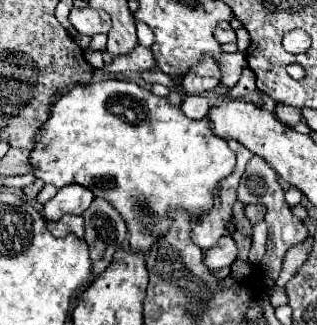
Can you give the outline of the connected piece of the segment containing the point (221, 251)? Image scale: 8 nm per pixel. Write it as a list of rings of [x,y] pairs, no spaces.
[[[225,235],[223,239],[219,239],[215,247],[203,251],[203,263],[211,271],[229,267],[235,259],[237,259],[237,245],[235,245],[235,241],[229,235]]]

